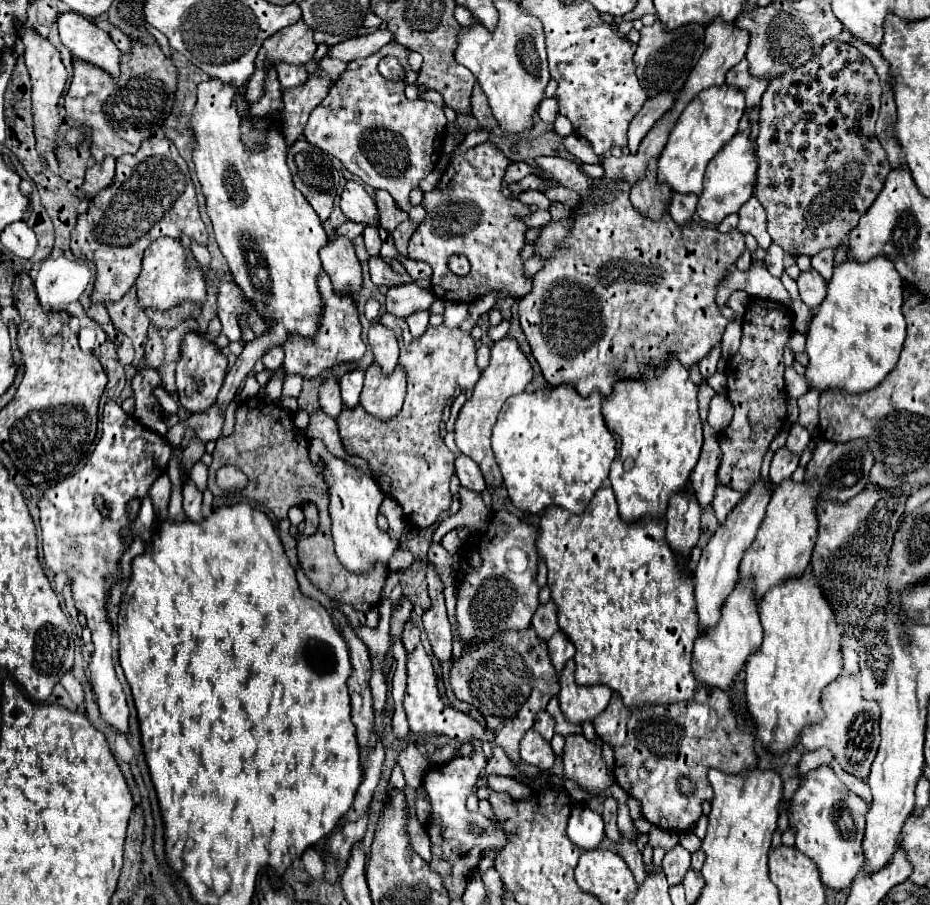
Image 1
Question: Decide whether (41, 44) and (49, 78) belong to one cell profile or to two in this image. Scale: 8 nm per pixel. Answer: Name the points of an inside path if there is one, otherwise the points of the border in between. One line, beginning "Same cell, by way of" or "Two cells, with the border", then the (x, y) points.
Same cell, by way of (44, 61)

